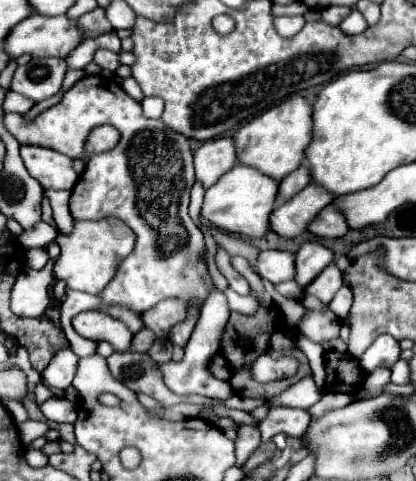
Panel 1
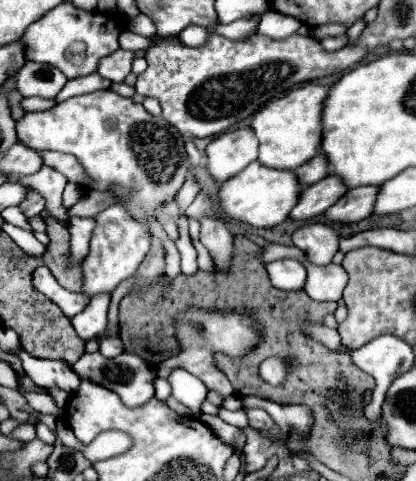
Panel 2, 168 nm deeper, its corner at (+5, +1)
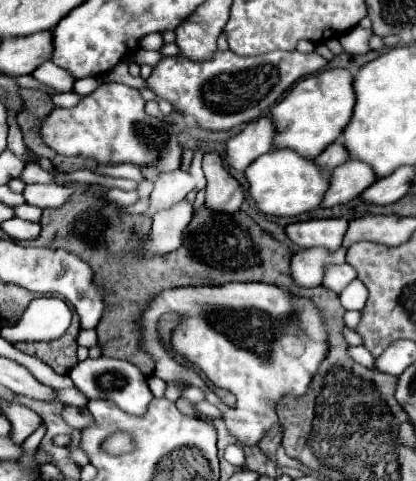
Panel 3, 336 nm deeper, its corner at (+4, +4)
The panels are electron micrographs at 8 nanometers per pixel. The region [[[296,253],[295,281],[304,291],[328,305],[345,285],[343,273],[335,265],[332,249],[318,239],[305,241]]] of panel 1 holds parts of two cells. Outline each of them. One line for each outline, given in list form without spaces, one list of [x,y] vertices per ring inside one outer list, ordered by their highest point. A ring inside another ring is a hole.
[[[318,239],[305,241],[300,247],[296,253],[295,281],[301,288],[306,288],[335,258],[332,249]]]
[[[332,262],[304,288],[304,291],[328,305],[343,285],[345,285],[343,273],[335,262]]]

